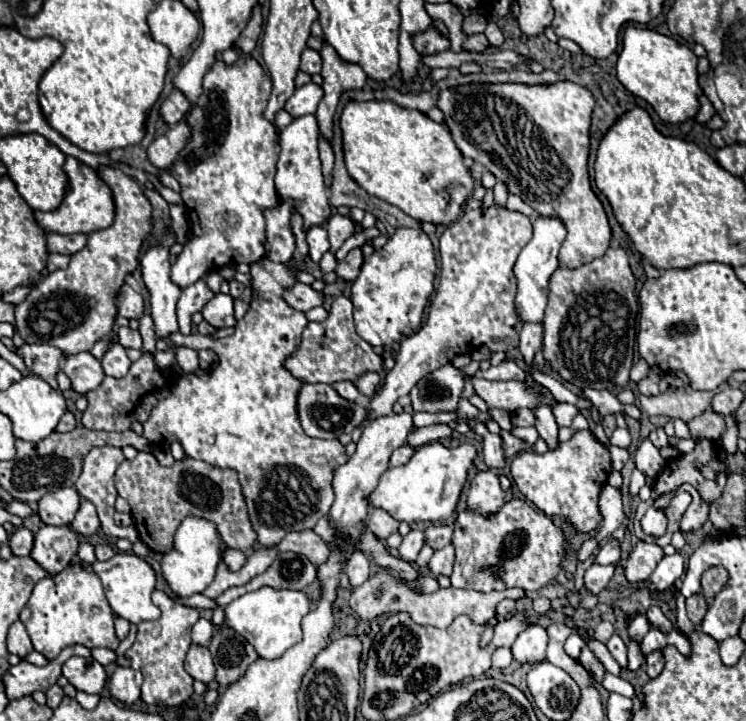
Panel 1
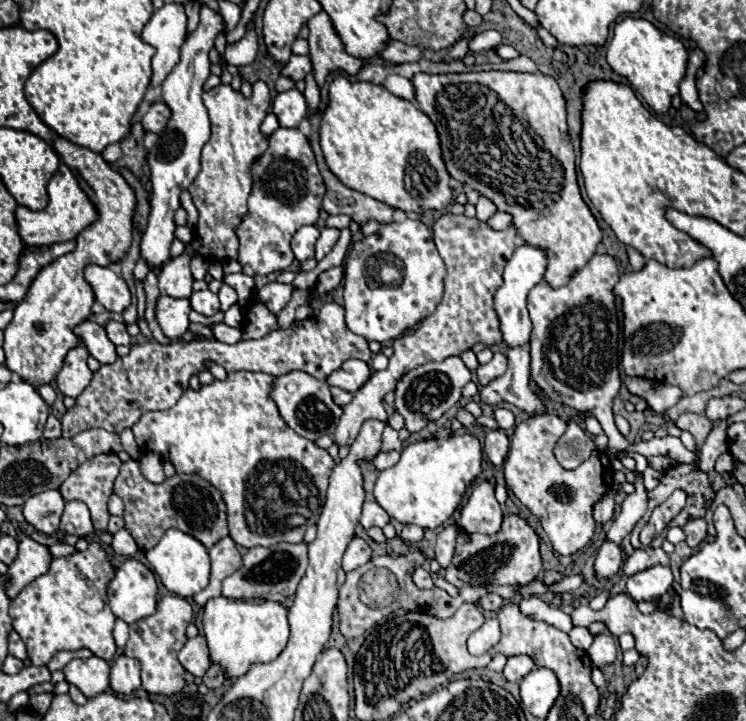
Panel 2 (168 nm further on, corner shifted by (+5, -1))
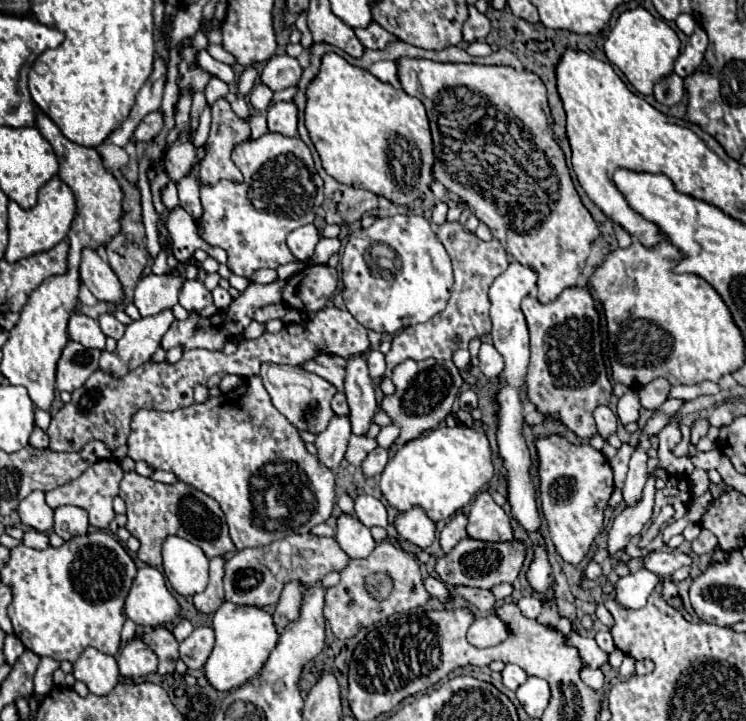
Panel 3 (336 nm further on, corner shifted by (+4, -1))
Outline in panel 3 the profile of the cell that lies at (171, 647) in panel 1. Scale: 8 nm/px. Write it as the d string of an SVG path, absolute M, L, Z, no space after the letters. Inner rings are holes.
M159 626L153 632L147 632L141 636L157 654L159 658L159 674L173 674L175 670L175 662L179 658L179 642L173 638L173 634Z

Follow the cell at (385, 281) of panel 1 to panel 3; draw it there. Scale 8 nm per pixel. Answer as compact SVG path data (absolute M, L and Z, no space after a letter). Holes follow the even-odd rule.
M397 214L377 218L369 228L349 236L341 254L341 280L345 306L355 320L379 334L395 334L401 328L427 322L447 306L453 270L431 224L417 214Z

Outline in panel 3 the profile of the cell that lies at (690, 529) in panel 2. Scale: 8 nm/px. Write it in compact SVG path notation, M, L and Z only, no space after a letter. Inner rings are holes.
M701 530L701 534L691 544L693 544L693 552L695 554L711 554L713 550L719 548L717 536L711 534L709 530Z

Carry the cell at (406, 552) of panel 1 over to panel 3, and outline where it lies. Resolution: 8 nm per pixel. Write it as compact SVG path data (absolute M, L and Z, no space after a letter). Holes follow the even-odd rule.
M421 508L397 512L393 524L401 538L413 542L419 548L429 548L435 540L435 522Z

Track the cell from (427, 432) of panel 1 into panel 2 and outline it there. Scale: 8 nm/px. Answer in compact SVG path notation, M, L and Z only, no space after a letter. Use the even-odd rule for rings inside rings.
M386 426L384 436L382 436L382 450L398 450L400 452L402 448L404 448L404 442L400 440L398 432L394 428Z

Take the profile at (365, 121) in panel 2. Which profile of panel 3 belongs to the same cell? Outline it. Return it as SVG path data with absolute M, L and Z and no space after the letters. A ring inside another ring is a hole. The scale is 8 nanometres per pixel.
M329 52L321 58L321 68L315 80L307 86L307 106L305 106L305 128L311 136L315 150L321 156L321 164L329 176L337 182L369 190L373 194L385 196L395 204L407 206L425 192L431 182L433 144L427 124L427 114L423 104L415 96L407 96L401 88L393 88L387 82L381 82L371 72L349 64L335 52Z

